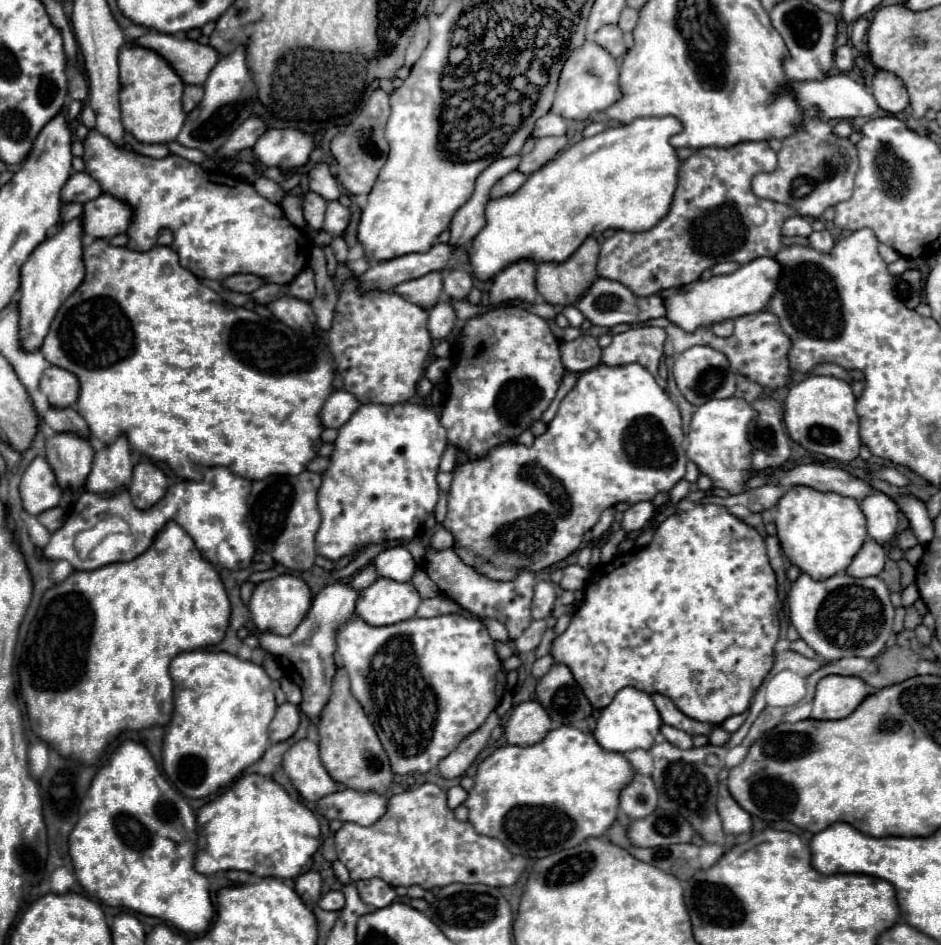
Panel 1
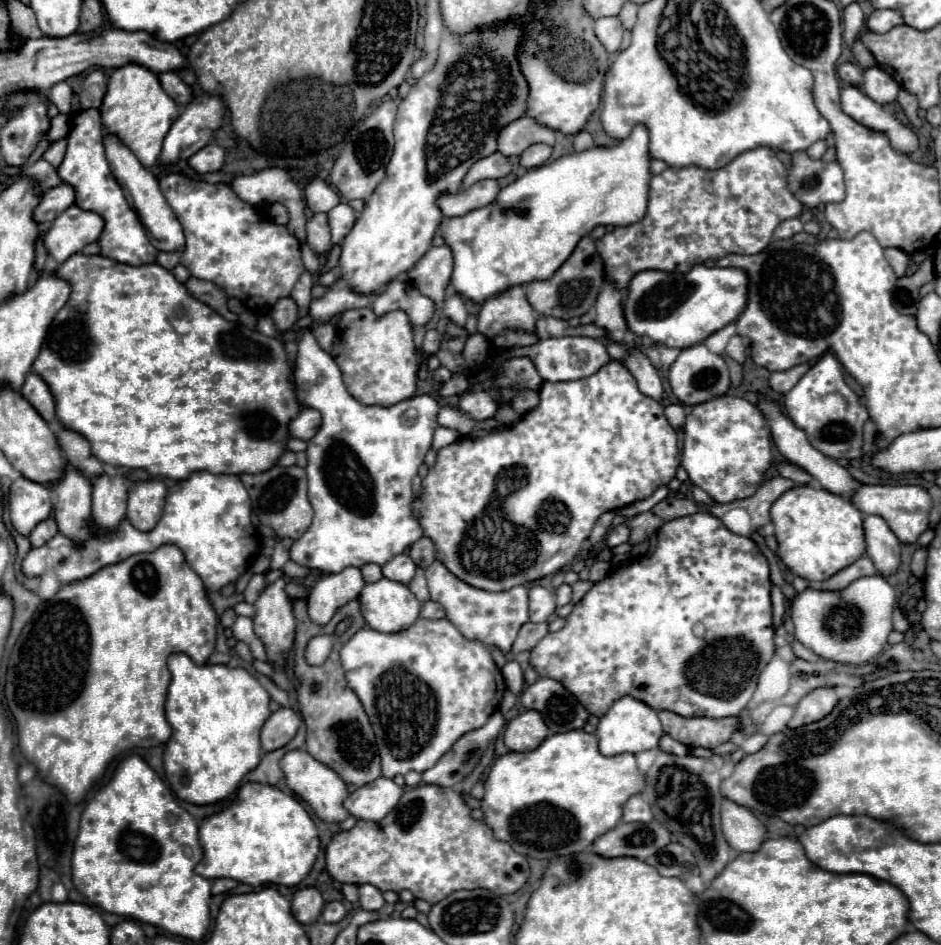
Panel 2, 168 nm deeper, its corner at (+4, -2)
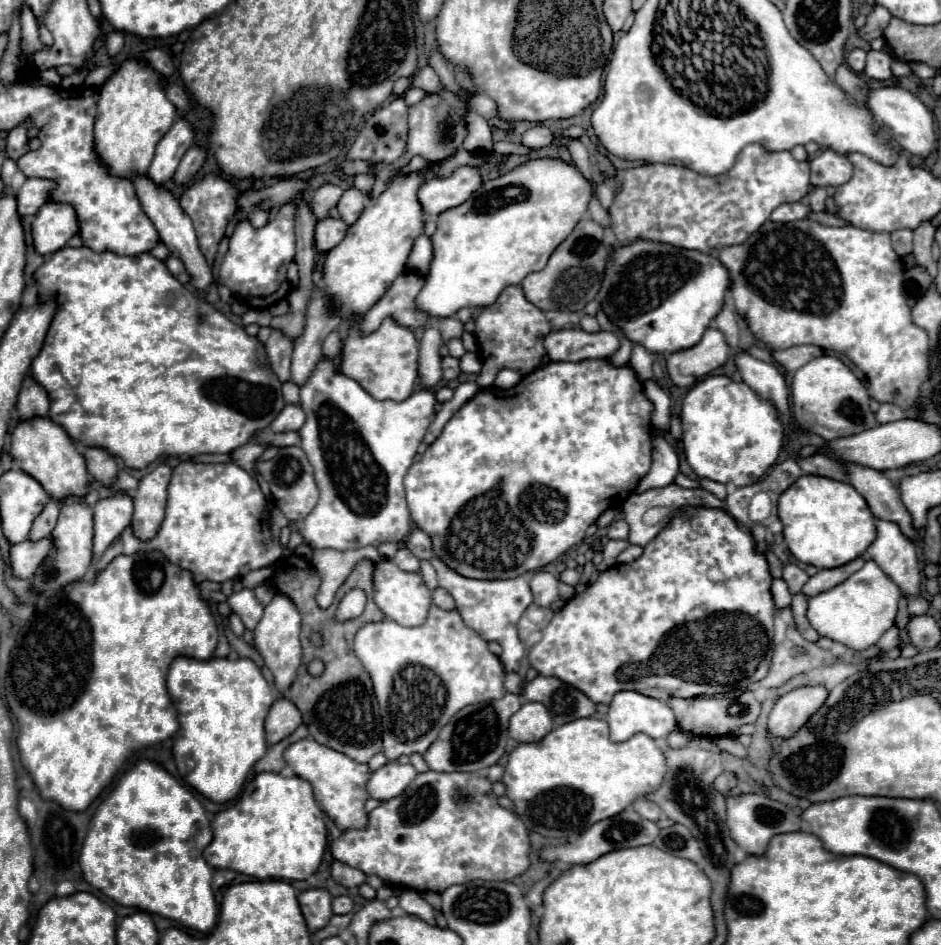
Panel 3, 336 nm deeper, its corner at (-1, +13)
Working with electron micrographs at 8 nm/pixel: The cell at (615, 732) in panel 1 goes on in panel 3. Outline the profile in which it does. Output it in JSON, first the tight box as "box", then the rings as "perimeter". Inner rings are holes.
{"box":[606,690,680,742],"perimeter":[[[622,690],[622,692],[614,694],[614,700],[608,706],[606,722],[610,726],[610,740],[614,740],[614,742],[624,742],[638,732],[642,732],[650,738],[666,738],[670,732],[680,730],[680,726],[674,718],[674,712],[662,700],[644,696],[634,690]]]}

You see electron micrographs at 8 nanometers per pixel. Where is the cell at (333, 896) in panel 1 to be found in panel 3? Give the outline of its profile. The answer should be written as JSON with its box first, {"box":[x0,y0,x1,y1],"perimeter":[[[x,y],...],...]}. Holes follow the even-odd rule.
{"box":[332,896,354,914],"perimeter":[[[336,896],[336,898],[332,900],[332,910],[334,910],[334,914],[348,914],[348,912],[352,910],[352,906],[354,906],[354,902],[352,902],[348,896]]]}

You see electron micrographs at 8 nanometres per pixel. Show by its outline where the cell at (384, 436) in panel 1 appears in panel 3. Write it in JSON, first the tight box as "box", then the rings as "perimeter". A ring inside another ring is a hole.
{"box":[300,358,436,552],"perimeter":[[[322,358],[316,364],[312,376],[300,388],[300,404],[306,412],[306,424],[300,428],[300,446],[314,468],[316,486],[320,490],[318,504],[300,524],[304,542],[314,550],[332,548],[340,552],[362,546],[378,548],[384,542],[400,544],[412,530],[412,516],[406,506],[402,480],[414,462],[428,426],[436,418],[436,394],[428,388],[422,388],[412,392],[402,402],[374,400],[356,380],[338,372],[330,358]]]}

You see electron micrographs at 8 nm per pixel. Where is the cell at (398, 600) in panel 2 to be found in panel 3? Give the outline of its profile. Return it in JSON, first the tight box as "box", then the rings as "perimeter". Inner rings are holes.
{"box":[374,560,432,626],"perimeter":[[[380,560],[374,568],[374,602],[386,618],[398,622],[400,626],[420,626],[428,616],[432,592],[424,586],[420,574],[404,572],[392,560]]]}

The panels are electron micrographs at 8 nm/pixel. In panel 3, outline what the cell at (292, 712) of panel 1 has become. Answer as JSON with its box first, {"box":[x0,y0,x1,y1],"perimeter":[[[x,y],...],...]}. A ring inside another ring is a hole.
{"box":[266,698,302,744],"perimeter":[[[278,698],[268,716],[266,716],[266,740],[268,744],[276,744],[282,738],[290,736],[302,724],[302,714],[290,698]]]}

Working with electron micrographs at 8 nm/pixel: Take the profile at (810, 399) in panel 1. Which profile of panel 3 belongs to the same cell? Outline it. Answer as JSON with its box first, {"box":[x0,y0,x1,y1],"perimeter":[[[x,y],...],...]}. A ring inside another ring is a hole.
{"box":[790,354,878,440],"perimeter":[[[822,354],[798,368],[794,378],[791,378],[790,388],[796,424],[800,424],[804,430],[816,432],[826,440],[860,434],[878,424],[868,406],[868,390],[838,356]]]}

